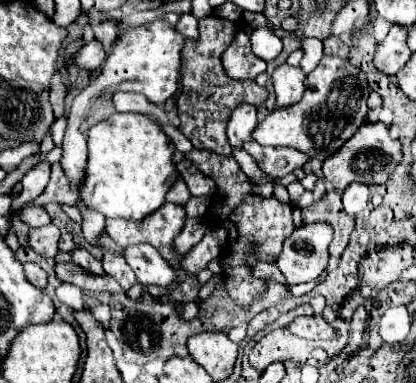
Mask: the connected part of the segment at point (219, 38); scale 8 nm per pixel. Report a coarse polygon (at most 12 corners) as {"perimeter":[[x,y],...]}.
{"perimeter":[[199,20],[183,46],[181,132],[195,148],[231,154],[231,112],[267,90],[231,80],[221,54],[239,24]]}

